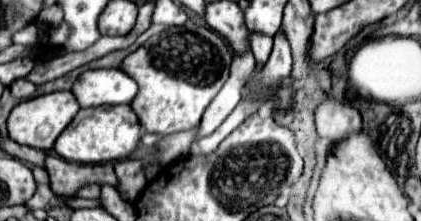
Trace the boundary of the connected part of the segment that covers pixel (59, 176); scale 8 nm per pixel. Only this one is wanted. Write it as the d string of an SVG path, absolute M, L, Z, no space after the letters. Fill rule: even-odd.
M47 155L45 157L45 169L49 173L51 191L55 195L73 197L77 193L77 189L87 185L87 183L117 185L113 163L79 165L79 163L65 161L65 159L57 157L57 155Z

